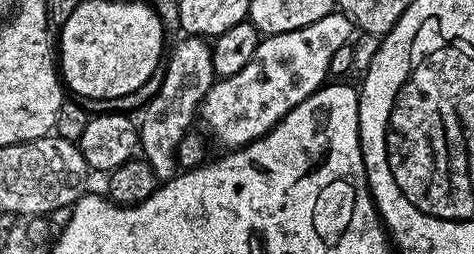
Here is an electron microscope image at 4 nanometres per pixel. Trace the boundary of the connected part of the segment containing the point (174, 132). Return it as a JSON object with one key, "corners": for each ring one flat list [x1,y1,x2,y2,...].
{"corners":[[185,36,182,39,174,50,172,47,168,51,161,88,150,97,153,99,139,117,139,150,145,161,151,164,158,183,169,182,179,173,176,153,180,141,194,129,193,118,195,122,201,102,215,81,210,43,201,36]]}

